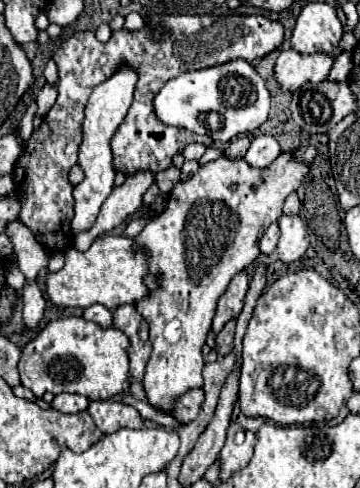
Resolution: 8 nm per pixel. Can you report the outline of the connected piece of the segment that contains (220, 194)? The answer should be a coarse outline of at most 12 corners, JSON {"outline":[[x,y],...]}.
{"outline":[[315,147],[221,155],[133,239],[147,401],[203,385],[217,299],[259,257]]}

